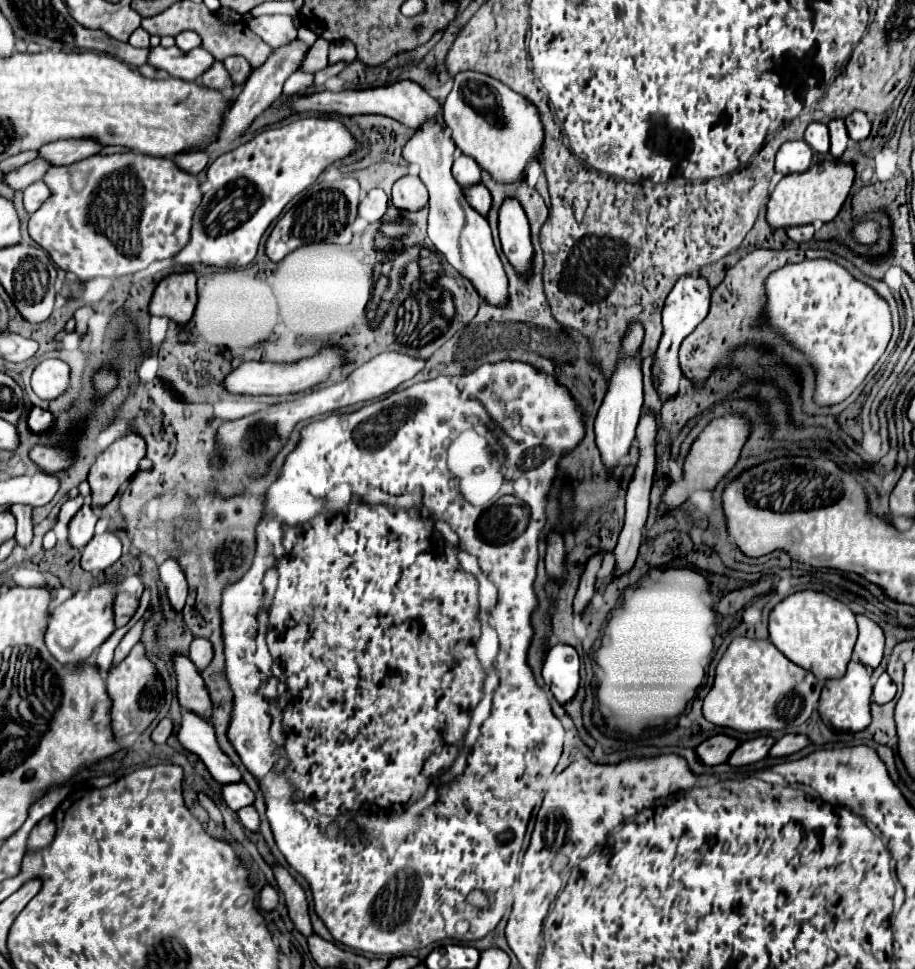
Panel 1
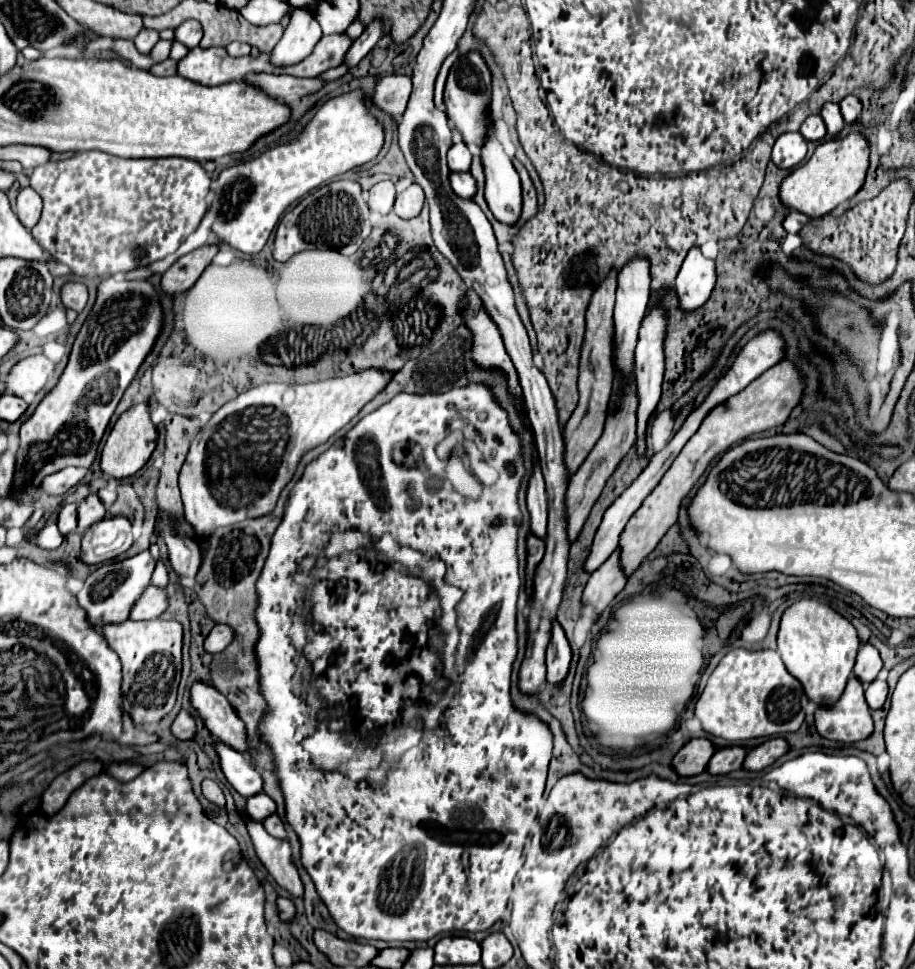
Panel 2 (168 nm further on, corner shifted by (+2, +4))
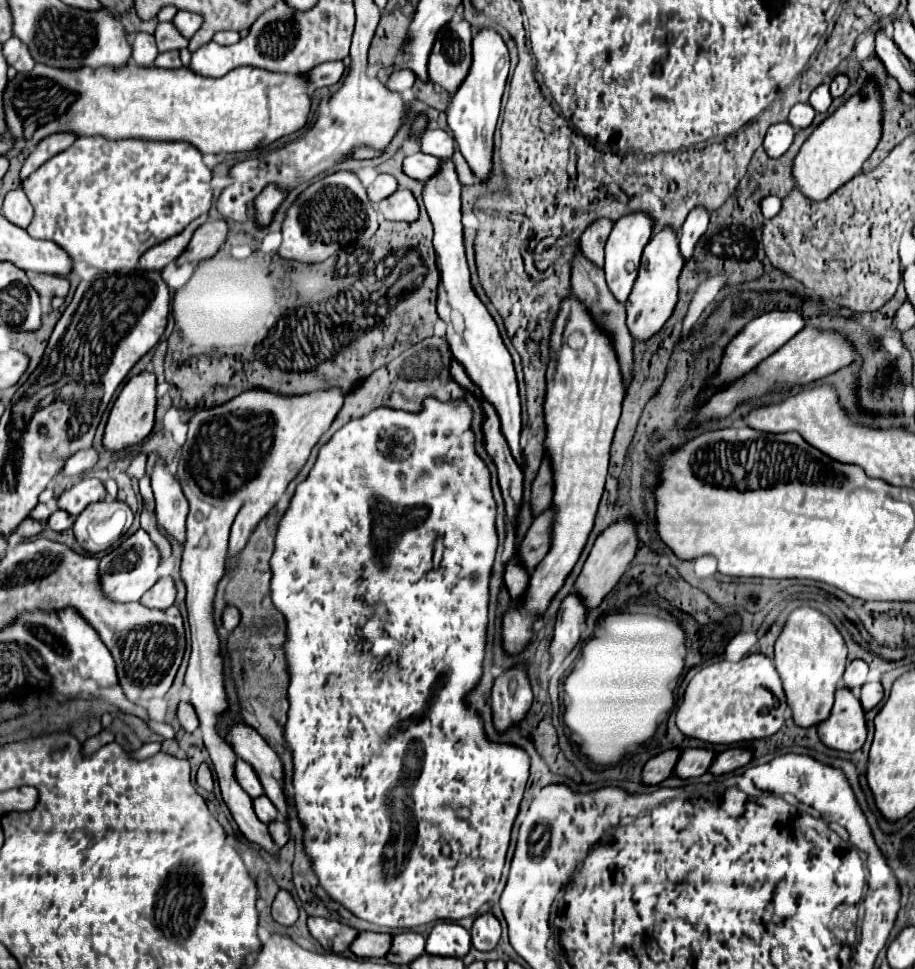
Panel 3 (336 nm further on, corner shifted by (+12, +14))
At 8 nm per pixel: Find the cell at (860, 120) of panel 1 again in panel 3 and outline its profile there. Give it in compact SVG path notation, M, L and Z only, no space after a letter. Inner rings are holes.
M842 74L836 76L836 78L832 80L832 84L830 84L830 94L832 94L832 98L840 98L840 96L844 96L846 88L848 88L848 78L842 76Z

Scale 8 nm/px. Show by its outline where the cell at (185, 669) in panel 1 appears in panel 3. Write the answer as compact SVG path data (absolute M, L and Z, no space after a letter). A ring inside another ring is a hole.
M234 722L228 728L228 738L230 738L232 750L254 768L254 772L258 774L258 778L264 786L264 794L268 794L268 798L272 798L280 816L286 818L286 800L282 794L282 786L284 786L282 764L280 764L276 752L246 722Z

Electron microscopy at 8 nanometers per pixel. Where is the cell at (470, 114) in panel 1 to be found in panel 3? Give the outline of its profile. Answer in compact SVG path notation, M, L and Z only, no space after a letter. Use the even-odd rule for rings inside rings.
M466 20L450 22L436 38L430 54L430 82L450 96L462 86L472 66L472 32Z

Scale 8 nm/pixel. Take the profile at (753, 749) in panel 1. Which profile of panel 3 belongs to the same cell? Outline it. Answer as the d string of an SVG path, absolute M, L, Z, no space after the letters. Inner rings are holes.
M688 748L680 754L674 774L680 778L696 778L710 770L716 752L712 748Z

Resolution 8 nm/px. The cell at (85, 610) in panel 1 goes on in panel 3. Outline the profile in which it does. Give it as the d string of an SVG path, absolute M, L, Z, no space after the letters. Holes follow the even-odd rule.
M140 528L118 548L114 548L110 554L100 558L98 572L100 572L100 586L104 596L112 602L138 602L142 594L156 582L158 562L160 562L160 554L154 542L148 538L148 532Z

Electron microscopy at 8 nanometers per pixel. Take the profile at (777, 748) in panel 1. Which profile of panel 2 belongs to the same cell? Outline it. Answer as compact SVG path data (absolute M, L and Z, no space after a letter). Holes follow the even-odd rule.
M770 738L746 754L742 768L748 772L760 772L770 764L774 764L786 752L788 752L788 744L784 738Z

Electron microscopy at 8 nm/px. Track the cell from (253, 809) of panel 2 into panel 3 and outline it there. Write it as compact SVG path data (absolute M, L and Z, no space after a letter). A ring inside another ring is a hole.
M266 794L254 798L254 810L256 810L256 816L258 816L262 822L266 822L266 824L268 824L272 818L278 816L276 806L272 804L272 800L270 800Z

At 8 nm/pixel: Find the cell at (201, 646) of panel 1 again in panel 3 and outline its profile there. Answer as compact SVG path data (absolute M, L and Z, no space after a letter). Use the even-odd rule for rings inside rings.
M226 606L222 612L222 626L230 632L238 626L238 622L240 622L240 612L234 606Z

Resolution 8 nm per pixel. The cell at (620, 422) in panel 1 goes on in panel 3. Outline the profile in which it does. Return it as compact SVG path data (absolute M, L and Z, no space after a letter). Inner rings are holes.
M628 214L628 218L620 218L620 222L614 224L612 234L606 242L606 264L604 264L606 282L614 298L622 304L628 300L632 292L634 280L638 276L642 250L650 242L650 238L652 238L652 218L648 218L648 214Z

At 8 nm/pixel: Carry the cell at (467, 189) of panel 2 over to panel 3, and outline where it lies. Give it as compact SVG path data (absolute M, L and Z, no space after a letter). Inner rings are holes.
M422 152L404 158L404 172L410 178L416 178L416 180L422 180L422 182L428 182L432 176L436 176L440 166L442 166L440 158L428 156L428 154L422 154Z

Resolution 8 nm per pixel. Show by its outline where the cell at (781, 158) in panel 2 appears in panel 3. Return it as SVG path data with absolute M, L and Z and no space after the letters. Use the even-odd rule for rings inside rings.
M788 122L772 124L764 138L764 150L770 158L780 158L794 140L794 128L788 126Z

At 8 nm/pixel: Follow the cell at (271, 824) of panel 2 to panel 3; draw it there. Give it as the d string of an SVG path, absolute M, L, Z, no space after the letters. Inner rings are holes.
M282 818L272 820L272 822L268 824L268 830L270 830L272 840L274 840L280 848L282 848L282 846L288 842L288 838L290 838L290 830L288 830L288 826L286 826L286 822L284 822Z

